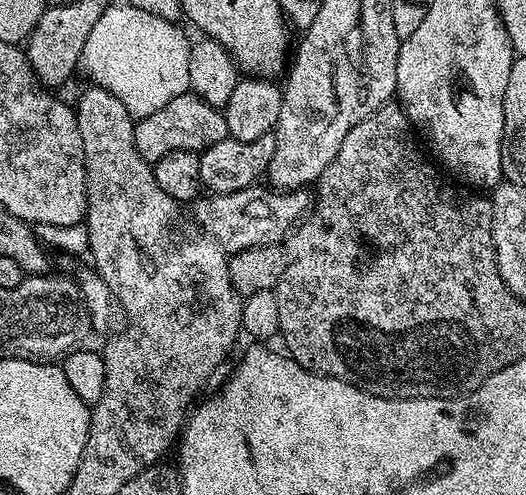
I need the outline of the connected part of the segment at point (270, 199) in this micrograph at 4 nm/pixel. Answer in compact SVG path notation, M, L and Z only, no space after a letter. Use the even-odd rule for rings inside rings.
M256 185L237 193L208 194L200 198L193 207L196 219L194 222L206 234L214 237L224 251L234 253L270 243L282 244L296 224L308 214L312 203L312 192L307 189L277 191L267 185Z

